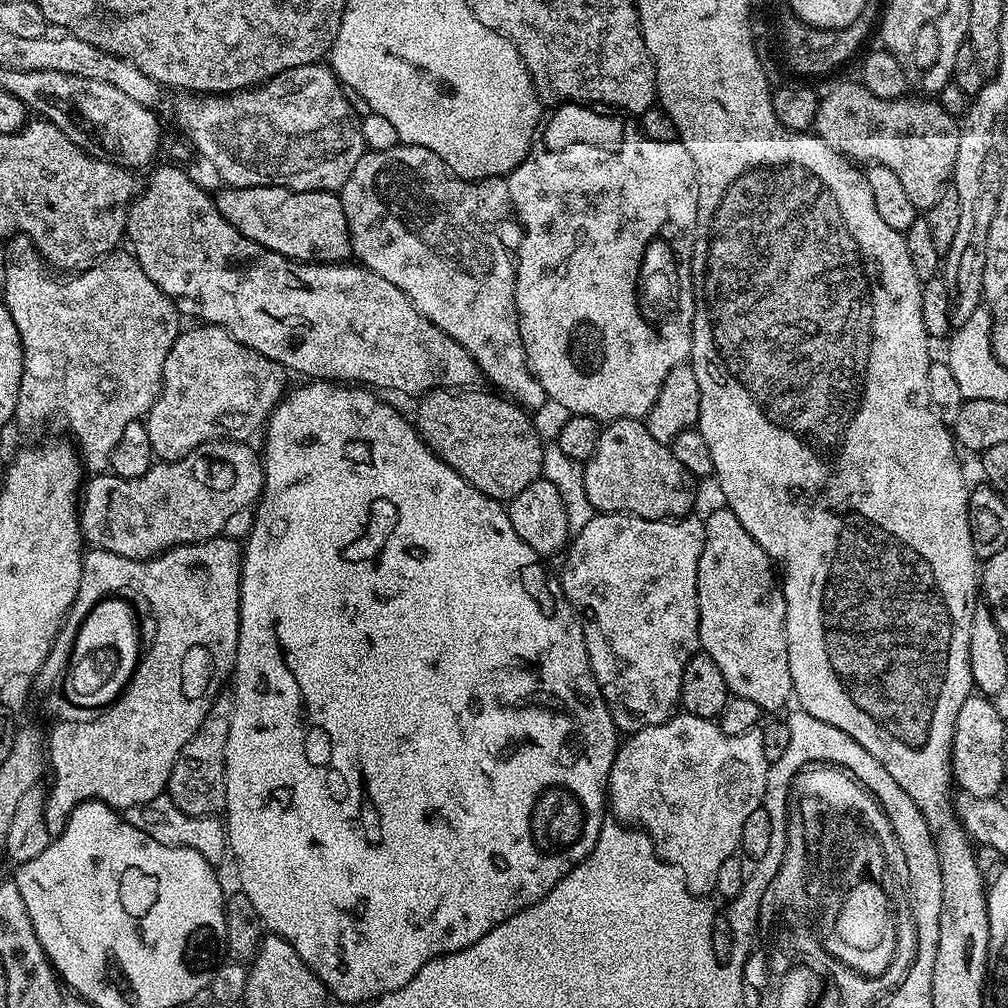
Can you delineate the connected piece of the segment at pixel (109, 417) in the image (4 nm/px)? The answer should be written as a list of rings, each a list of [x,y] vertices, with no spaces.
[[[19,234],[7,241],[8,257],[4,260],[4,296],[2,303],[10,310],[10,318],[14,318],[14,326],[18,326],[18,338],[22,342],[22,386],[18,386],[18,406],[14,417],[15,423],[21,424],[26,431],[32,432],[35,428],[43,426],[47,420],[61,420],[68,427],[70,435],[76,439],[80,447],[79,459],[89,473],[104,474],[109,471],[111,451],[118,446],[119,439],[125,433],[126,426],[135,420],[143,421],[147,417],[150,406],[158,398],[158,394],[164,385],[164,367],[166,366],[166,354],[170,354],[170,346],[178,339],[182,331],[182,313],[174,306],[174,302],[150,278],[146,278],[146,270],[138,263],[135,256],[128,250],[117,250],[108,253],[101,258],[93,268],[87,268],[84,272],[77,272],[67,278],[57,278],[46,271],[44,259],[32,245],[32,239]]]

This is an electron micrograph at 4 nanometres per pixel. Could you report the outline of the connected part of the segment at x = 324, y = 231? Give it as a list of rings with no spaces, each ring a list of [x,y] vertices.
[[[221,187],[214,199],[222,218],[246,238],[266,246],[291,260],[317,264],[339,264],[352,256],[352,239],[346,214],[335,192],[295,192],[293,188]]]

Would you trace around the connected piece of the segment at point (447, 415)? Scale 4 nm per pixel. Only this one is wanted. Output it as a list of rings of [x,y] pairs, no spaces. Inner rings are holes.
[[[433,388],[419,397],[414,415],[416,431],[424,439],[428,449],[438,457],[446,466],[450,466],[463,480],[473,484],[478,491],[486,494],[492,500],[510,502],[530,482],[541,479],[544,467],[545,445],[540,444],[540,436],[532,425],[532,420],[527,411],[519,404],[495,391],[472,392],[476,390],[453,390],[450,388]]]

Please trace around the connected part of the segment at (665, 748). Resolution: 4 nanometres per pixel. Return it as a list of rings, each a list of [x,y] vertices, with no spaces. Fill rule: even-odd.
[[[673,714],[658,726],[631,733],[619,745],[608,775],[607,803],[617,821],[641,829],[652,839],[661,860],[682,870],[689,892],[711,897],[716,892],[718,870],[726,858],[737,855],[742,825],[764,803],[768,781],[766,754],[762,754],[762,731],[726,734],[716,720]]]

